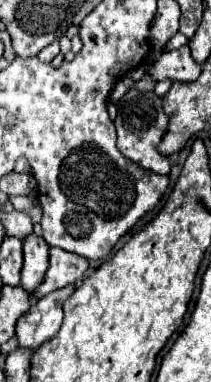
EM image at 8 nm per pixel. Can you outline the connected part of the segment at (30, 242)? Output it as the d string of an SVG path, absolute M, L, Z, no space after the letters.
M30 235L24 239L24 267L22 267L22 287L28 293L34 293L46 271L48 271L48 243L42 237Z

